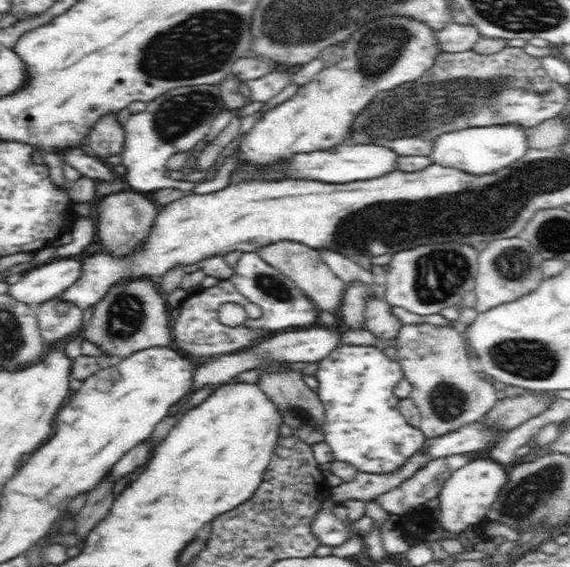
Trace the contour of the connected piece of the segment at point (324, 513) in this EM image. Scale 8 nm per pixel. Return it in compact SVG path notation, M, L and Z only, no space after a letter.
M330 495L325 498L327 500L322 503L321 509L316 513L311 523L311 529L321 544L339 547L349 539L351 527L335 516L333 508L336 501L331 499Z

